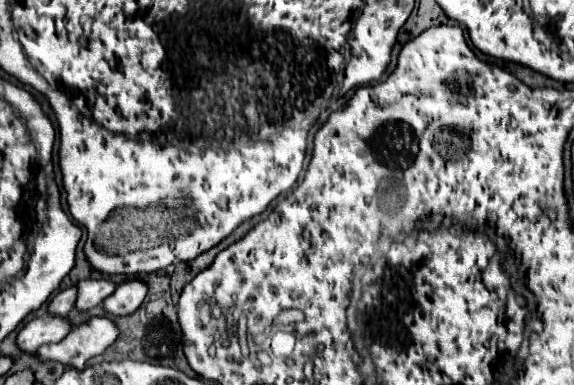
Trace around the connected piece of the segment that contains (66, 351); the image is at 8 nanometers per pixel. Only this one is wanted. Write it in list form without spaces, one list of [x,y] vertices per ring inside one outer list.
[[[92,317],[82,325],[76,325],[60,343],[48,343],[38,349],[38,357],[44,361],[58,361],[84,369],[86,361],[102,355],[120,335],[120,329],[108,317]]]

